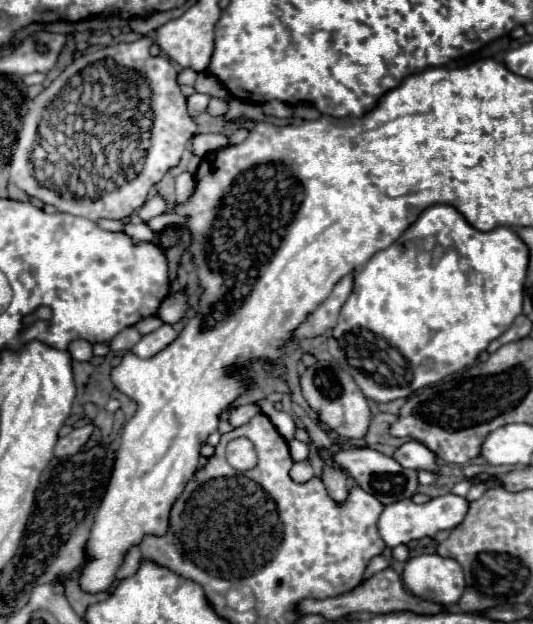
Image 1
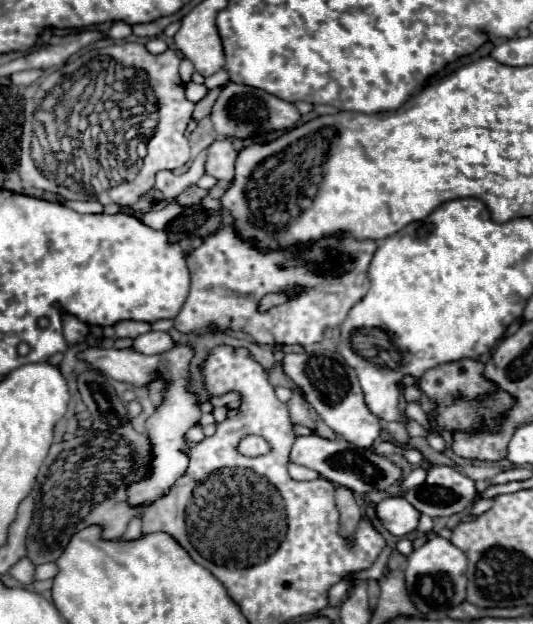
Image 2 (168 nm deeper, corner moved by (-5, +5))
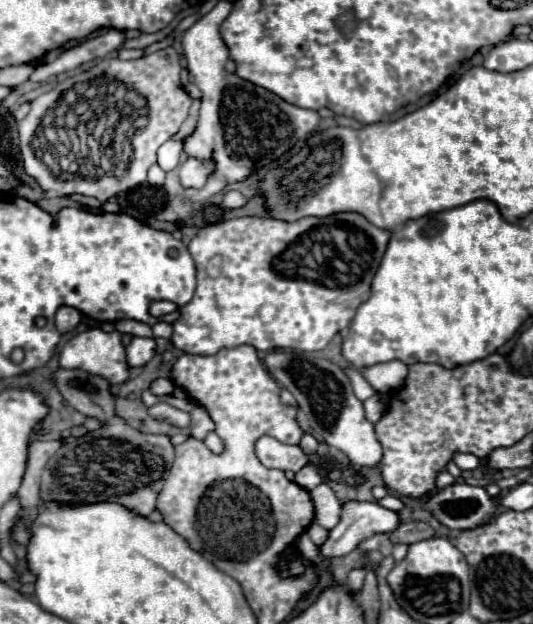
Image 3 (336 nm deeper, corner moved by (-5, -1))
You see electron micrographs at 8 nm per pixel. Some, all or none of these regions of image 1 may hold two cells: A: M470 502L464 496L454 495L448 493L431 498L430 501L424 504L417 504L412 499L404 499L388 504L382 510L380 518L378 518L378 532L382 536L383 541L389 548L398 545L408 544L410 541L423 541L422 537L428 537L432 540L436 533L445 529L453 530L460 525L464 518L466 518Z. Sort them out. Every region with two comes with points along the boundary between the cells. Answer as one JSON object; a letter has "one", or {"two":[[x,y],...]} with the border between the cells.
{"A":"one"}

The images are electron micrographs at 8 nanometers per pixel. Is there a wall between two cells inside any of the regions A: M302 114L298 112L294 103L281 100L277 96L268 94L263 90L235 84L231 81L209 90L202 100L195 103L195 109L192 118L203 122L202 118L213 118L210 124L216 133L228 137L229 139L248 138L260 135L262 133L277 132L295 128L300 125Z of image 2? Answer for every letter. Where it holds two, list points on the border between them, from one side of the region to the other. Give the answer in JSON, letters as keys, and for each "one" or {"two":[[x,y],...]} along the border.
{"A":{"two":[[224,86],[210,109],[209,117]]}}

